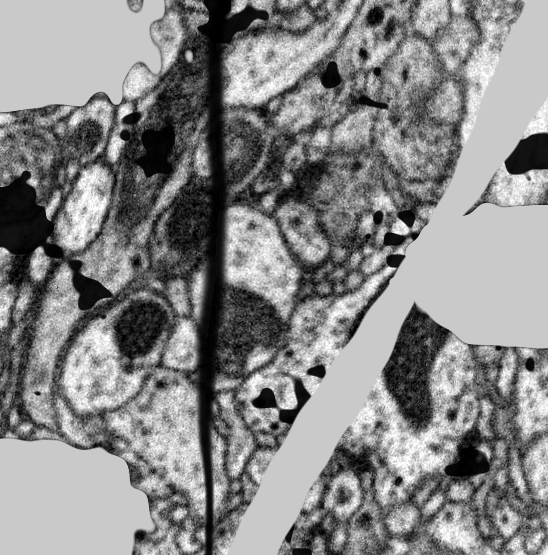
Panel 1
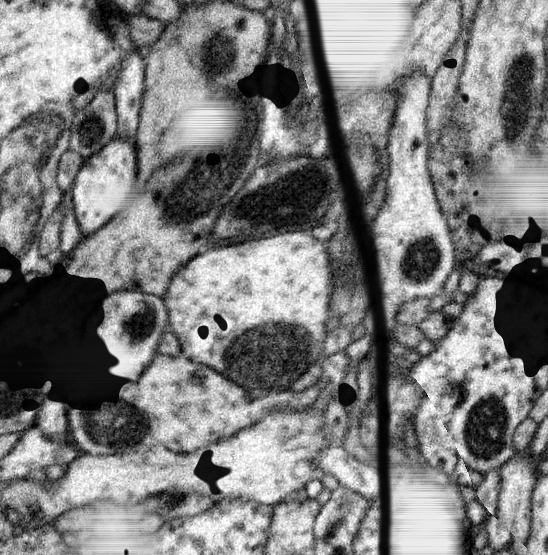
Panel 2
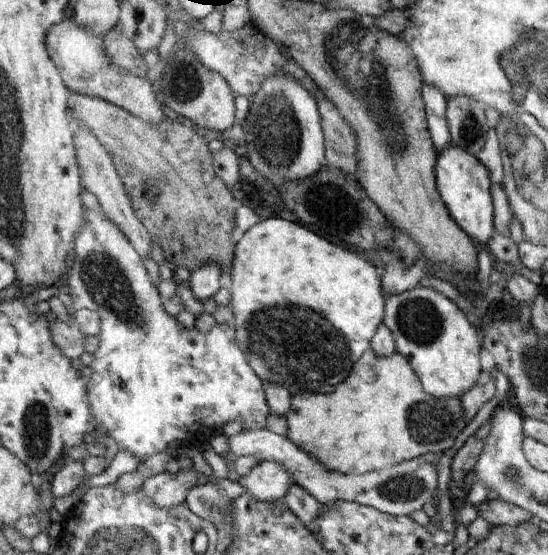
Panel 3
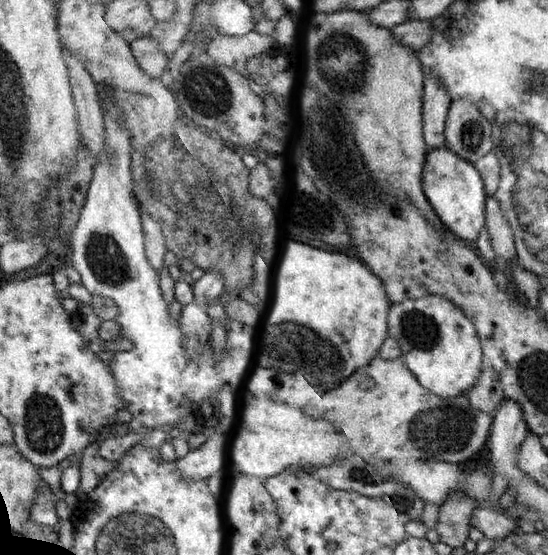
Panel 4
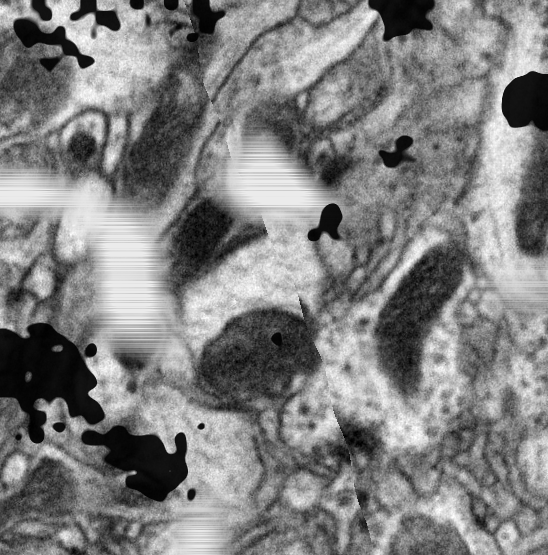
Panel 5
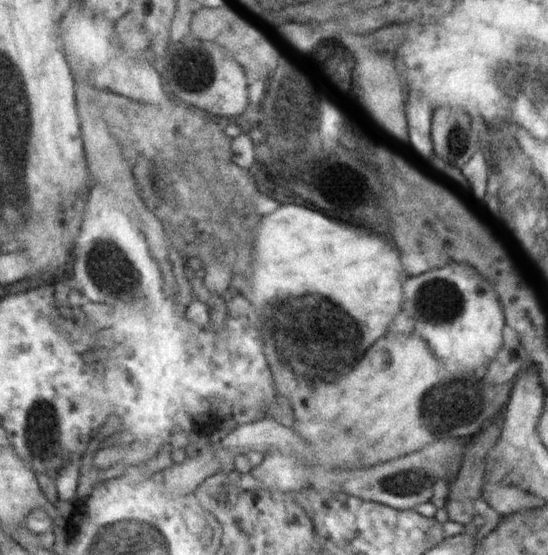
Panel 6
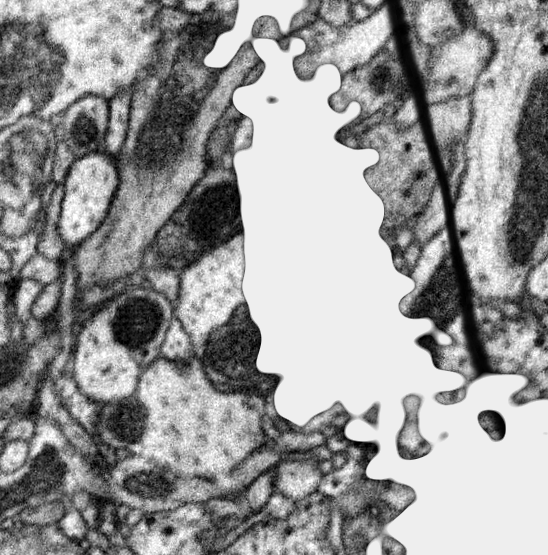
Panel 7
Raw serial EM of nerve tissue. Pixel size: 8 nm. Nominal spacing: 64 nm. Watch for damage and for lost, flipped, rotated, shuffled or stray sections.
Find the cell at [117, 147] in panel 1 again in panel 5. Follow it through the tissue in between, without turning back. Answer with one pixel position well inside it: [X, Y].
[115, 148]

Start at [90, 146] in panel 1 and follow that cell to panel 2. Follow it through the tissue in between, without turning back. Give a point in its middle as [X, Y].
[94, 127]

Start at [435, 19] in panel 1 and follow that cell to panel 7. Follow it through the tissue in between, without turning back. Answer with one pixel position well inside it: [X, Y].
[436, 19]

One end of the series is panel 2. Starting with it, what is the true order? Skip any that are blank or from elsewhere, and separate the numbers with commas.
2, 4, 6, 3, 7, 5, 1

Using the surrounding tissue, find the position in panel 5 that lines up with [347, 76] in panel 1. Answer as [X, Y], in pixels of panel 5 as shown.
[371, 73]

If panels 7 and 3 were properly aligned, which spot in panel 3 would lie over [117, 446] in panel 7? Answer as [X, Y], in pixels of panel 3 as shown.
[435, 448]

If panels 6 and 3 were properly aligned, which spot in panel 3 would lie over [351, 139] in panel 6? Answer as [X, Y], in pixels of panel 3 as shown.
[331, 159]

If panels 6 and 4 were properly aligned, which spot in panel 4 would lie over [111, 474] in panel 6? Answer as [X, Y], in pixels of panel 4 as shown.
[113, 466]

